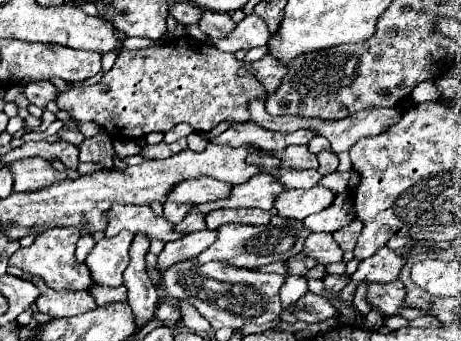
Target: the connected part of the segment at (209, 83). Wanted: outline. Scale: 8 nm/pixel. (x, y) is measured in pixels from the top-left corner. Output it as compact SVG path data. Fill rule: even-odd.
M177 37L165 41L161 47L137 49L137 51L121 49L115 65L111 67L111 71L103 75L99 83L91 87L69 89L59 93L57 107L61 111L67 111L79 123L87 123L87 121L97 123L113 139L141 139L151 131L165 133L177 123L189 123L195 131L211 131L215 125L219 125L225 119L231 119L233 123L249 121L247 101L253 97L261 97L261 99L265 97L265 89L255 75L251 73L245 77L237 75L237 71L243 65L245 61L235 59L233 53L223 53L213 45L197 41L193 37Z

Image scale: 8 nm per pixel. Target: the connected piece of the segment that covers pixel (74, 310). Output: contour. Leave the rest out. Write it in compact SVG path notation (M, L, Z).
M35 279L35 287L39 289L37 309L49 317L71 317L97 307L89 291L55 291L41 279Z

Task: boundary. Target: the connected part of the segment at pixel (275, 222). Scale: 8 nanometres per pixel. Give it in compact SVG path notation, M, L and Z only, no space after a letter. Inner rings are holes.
M271 217L271 221L267 225L255 225L255 227L253 225L241 225L241 223L221 225L217 229L215 243L197 255L197 265L205 265L209 261L225 261L225 263L235 265L235 267L259 269L263 265L269 265L273 261L285 261L285 259L293 257L295 253L299 253L307 235L309 235L309 231L305 227L301 227L301 221L289 221L289 219L281 219L281 217ZM279 235L291 237L291 249L281 247L281 243L275 245L275 239Z

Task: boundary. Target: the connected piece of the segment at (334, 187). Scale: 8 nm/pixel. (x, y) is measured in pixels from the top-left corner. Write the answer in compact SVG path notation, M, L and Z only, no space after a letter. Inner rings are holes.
M347 171L347 173L329 173L329 175L323 175L321 181L319 181L323 187L331 189L331 191L337 191L337 193L347 193L351 191L355 185L357 185L357 173L353 171Z

